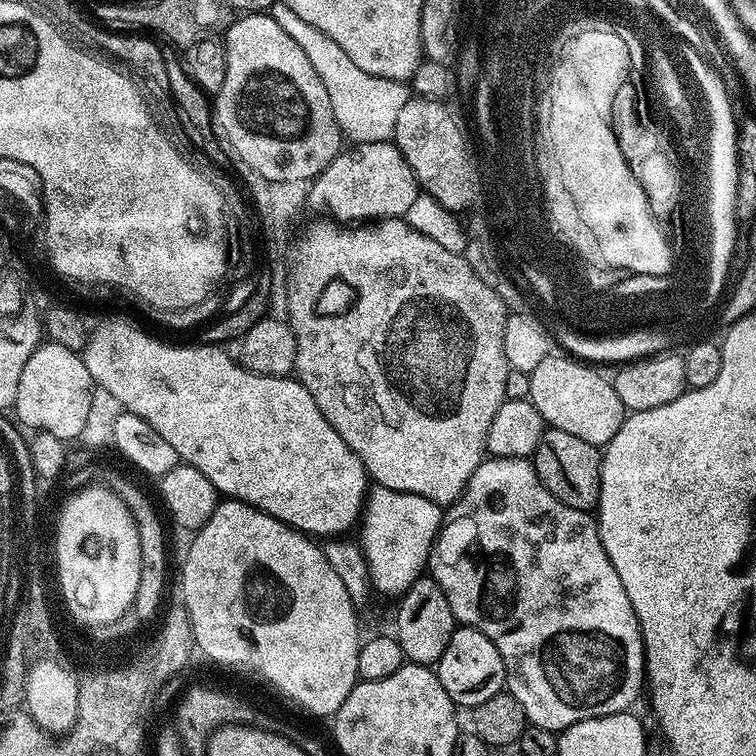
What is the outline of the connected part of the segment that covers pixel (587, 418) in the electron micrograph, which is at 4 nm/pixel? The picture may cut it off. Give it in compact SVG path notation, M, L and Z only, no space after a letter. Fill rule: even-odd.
M553 354L529 375L529 397L548 428L566 430L582 442L606 446L624 425L626 410L614 390L611 379L595 367L568 354Z

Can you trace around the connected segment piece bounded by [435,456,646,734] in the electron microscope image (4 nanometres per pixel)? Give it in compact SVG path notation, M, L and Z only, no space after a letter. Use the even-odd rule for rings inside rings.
M518 456L481 460L458 504L472 509L441 523L435 542L438 554L442 554L442 558L448 558L448 554L456 556L456 568L474 566L476 572L480 572L476 600L478 620L470 621L467 627L482 630L490 642L498 646L498 654L502 654L504 663L507 691L522 702L529 725L559 734L574 726L574 722L586 722L586 718L602 718L629 711L639 696L641 699L646 684L644 643L634 606L630 606L630 598L626 595L626 586L622 586L618 570L614 570L606 550L600 545L597 521L589 513L558 502L558 498L542 486L531 459ZM524 512L536 520L536 530L528 530L528 546L532 550L516 550L520 548L520 540L508 540L508 536L490 536L490 548L486 546L488 536L484 536L484 532L520 532L520 528L524 528ZM508 548L512 548L510 554L518 570L518 606L506 622L493 627L492 608L496 608L500 600L496 600L496 592L488 596L488 588L504 588L500 580L504 580L504 568L508 568Z

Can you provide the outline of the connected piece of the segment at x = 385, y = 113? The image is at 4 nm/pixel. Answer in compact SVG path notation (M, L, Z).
M330 38L314 44L306 58L310 58L318 78L322 78L322 86L326 86L326 94L330 94L330 106L334 106L334 118L347 139L349 136L356 144L373 144L383 140L391 141L395 137L398 113L410 99L407 83L366 74L366 70L354 66L354 62L346 58L342 46Z

